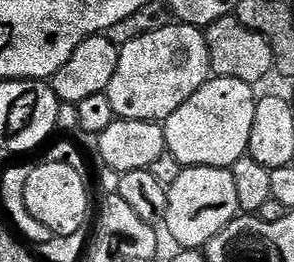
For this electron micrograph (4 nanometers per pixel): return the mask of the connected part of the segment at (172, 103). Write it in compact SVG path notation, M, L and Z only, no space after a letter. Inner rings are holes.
M169 23L157 31L149 31L141 35L141 39L133 39L133 43L125 43L119 50L117 71L113 71L113 79L109 79L107 94L109 103L113 103L116 118L121 121L138 121L142 123L162 123L189 99L213 74L206 32L197 25Z

